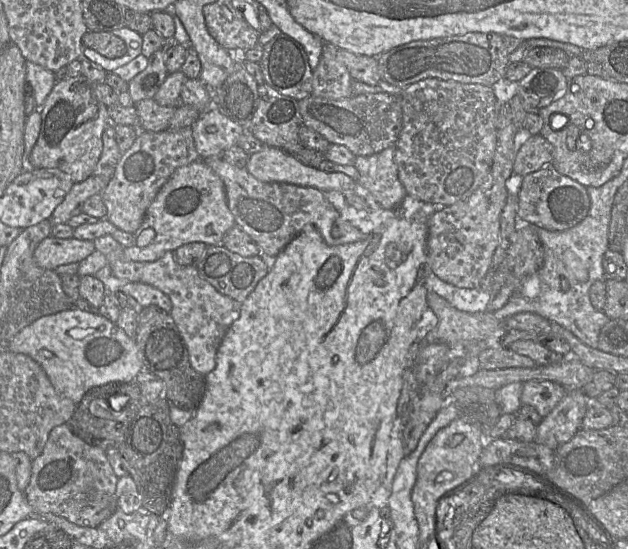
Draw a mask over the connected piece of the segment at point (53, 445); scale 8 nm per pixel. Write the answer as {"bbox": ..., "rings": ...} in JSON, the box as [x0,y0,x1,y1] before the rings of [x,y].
{"bbox":[24,423,118,527],"rings":[[[67,423],[54,427],[42,453],[32,460],[30,482],[24,495],[37,515],[53,514],[83,527],[98,527],[118,509],[116,487],[118,477],[109,463],[107,454],[98,447],[88,445],[75,436]]]}

